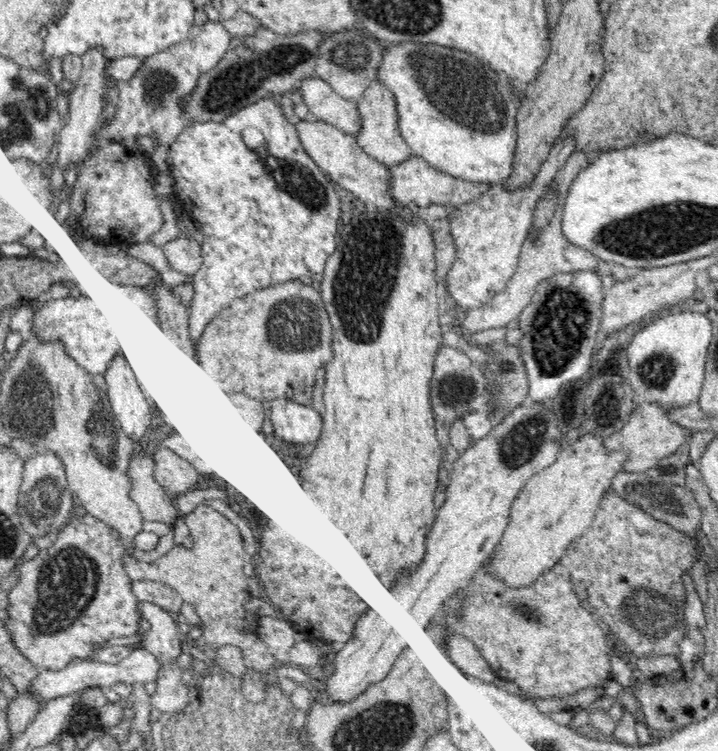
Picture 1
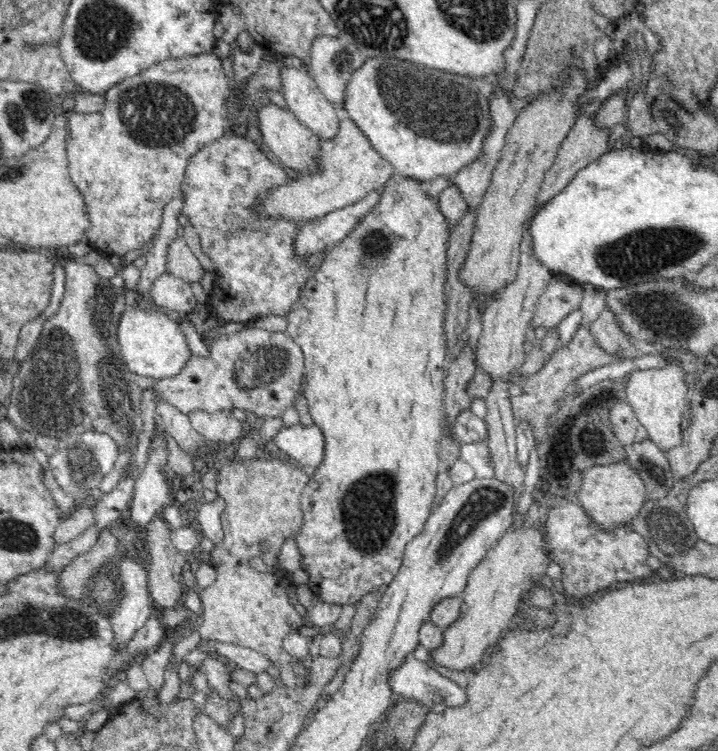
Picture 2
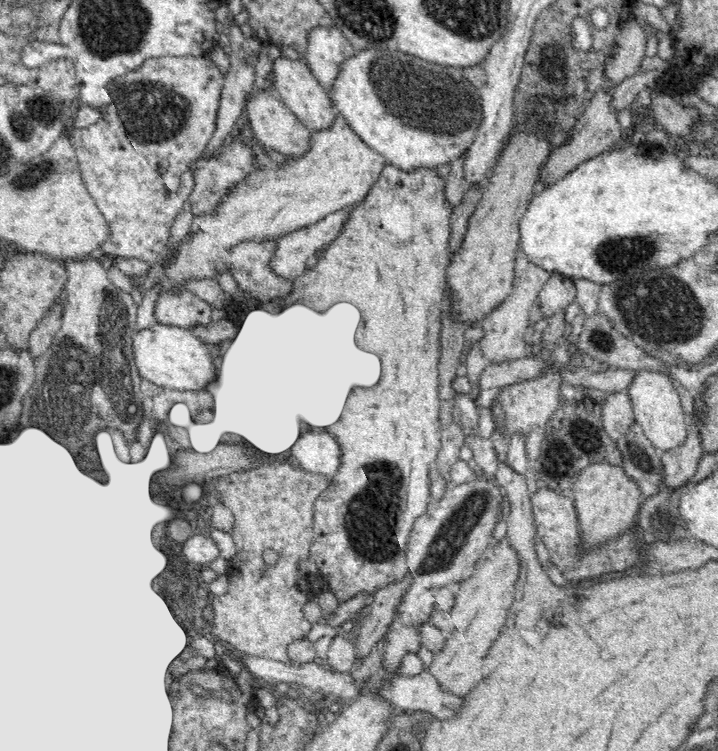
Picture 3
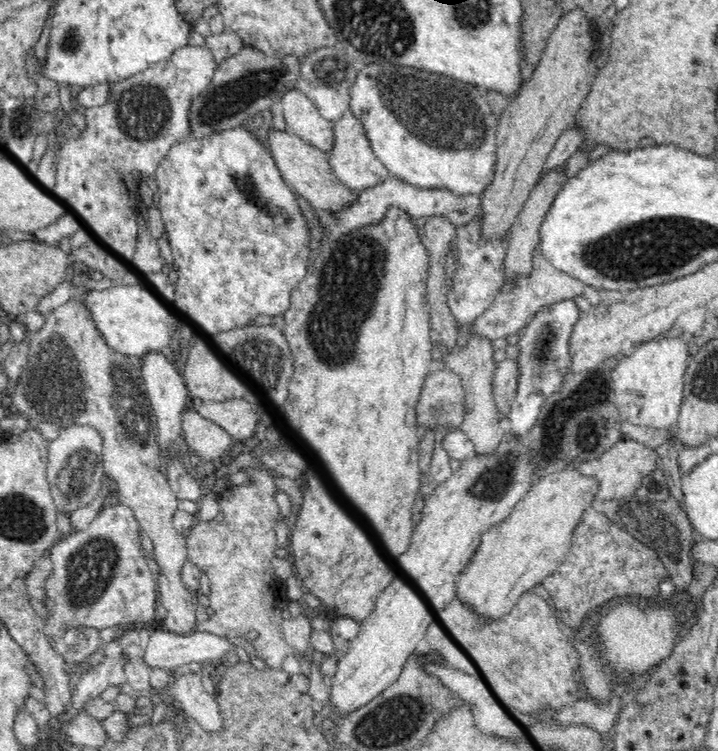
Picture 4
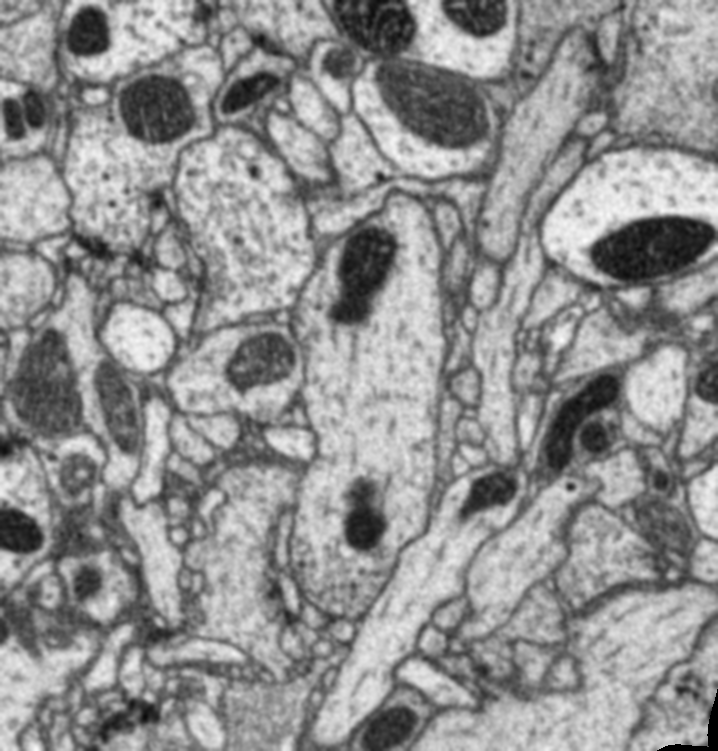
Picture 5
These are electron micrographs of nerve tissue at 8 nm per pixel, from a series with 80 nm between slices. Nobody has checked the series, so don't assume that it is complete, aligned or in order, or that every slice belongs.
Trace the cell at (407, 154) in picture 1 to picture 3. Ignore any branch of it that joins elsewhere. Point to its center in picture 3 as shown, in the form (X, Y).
(335, 175)

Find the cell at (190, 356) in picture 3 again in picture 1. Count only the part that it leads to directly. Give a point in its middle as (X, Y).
(93, 332)

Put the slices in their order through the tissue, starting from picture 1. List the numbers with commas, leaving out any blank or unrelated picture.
1, 4, 5, 2, 3

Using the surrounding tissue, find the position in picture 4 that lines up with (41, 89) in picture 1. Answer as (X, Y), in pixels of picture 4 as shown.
(16, 112)

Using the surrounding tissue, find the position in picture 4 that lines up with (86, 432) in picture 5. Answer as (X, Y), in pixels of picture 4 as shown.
(97, 422)

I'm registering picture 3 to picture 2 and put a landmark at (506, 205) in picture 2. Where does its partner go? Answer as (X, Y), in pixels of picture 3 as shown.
(501, 198)

